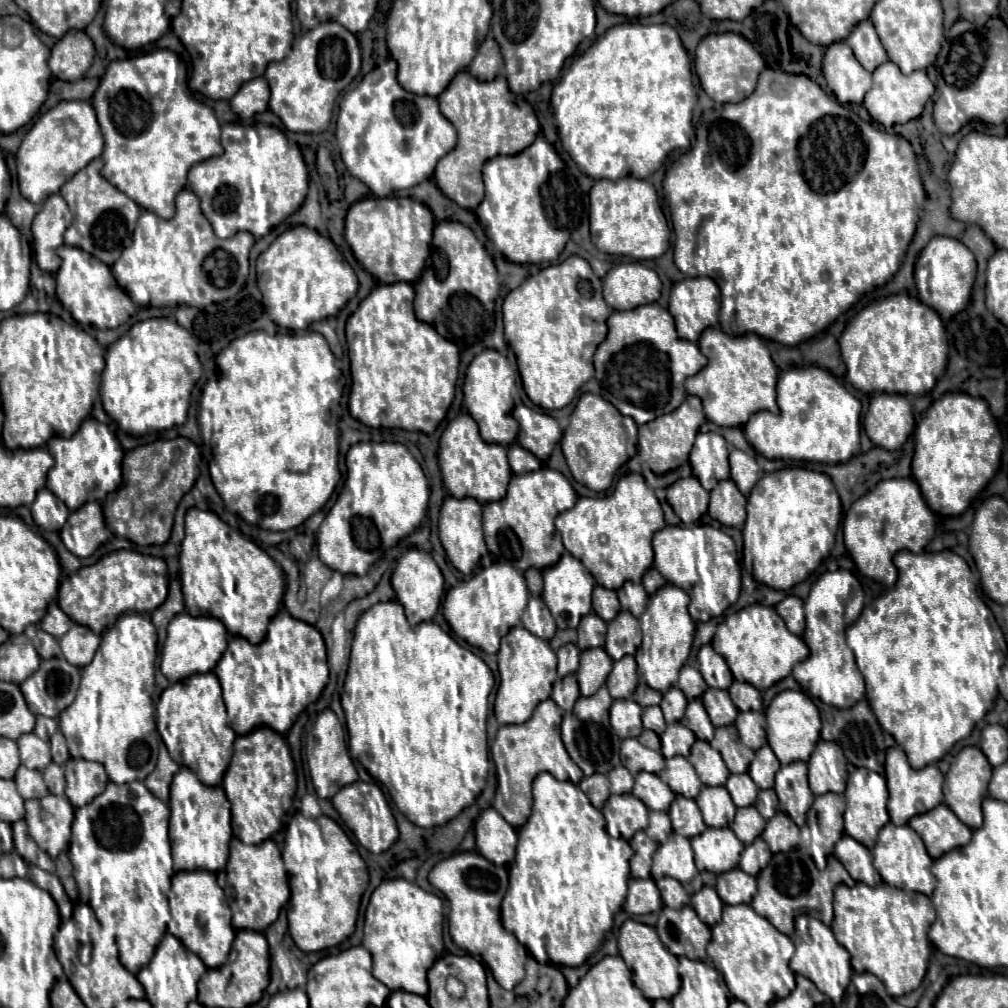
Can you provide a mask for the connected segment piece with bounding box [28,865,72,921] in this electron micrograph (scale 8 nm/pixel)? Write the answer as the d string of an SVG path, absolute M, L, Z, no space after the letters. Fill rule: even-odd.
M30 867L28 869L28 879L34 881L40 889L48 891L52 895L52 899L56 901L58 909L60 909L60 917L62 921L68 921L72 917L72 901L68 899L68 895L64 893L64 887L60 883L60 879L54 875L54 873L48 873L48 871L42 871L40 867Z

